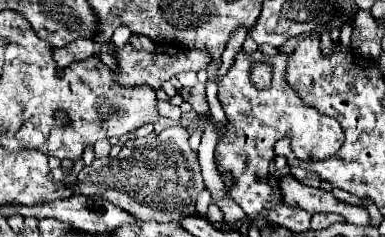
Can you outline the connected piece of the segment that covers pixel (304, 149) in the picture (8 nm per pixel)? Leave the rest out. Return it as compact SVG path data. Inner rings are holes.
M260 51L254 55L238 53L230 71L218 85L218 99L226 113L226 133L216 143L214 159L220 177L230 177L232 185L226 185L226 197L236 201L248 219L258 217L272 199L272 187L268 181L270 161L274 159L274 143L290 131L292 149L301 161L324 161L332 157L344 143L344 131L334 117L318 113L308 107L296 91L284 81L288 55L264 57ZM264 61L272 65L272 85L268 89L256 89L252 83L254 63Z

